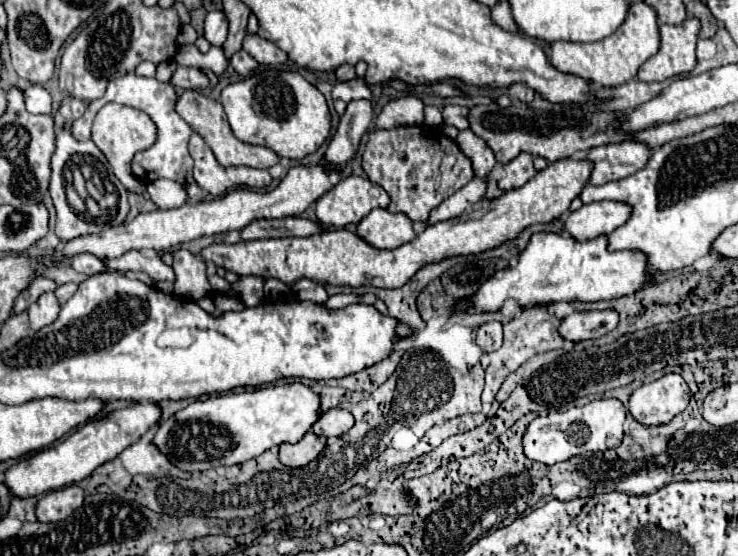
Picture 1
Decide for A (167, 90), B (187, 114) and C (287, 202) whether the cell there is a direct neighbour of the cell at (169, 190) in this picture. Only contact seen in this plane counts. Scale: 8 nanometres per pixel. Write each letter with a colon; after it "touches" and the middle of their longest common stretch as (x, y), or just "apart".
A: touches (167, 178)
B: apart
C: touches (172, 207)

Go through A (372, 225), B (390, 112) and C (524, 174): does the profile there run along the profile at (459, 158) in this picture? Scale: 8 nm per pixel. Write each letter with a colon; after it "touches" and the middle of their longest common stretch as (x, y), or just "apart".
A: touches (401, 212)
B: touches (396, 126)
C: apart

